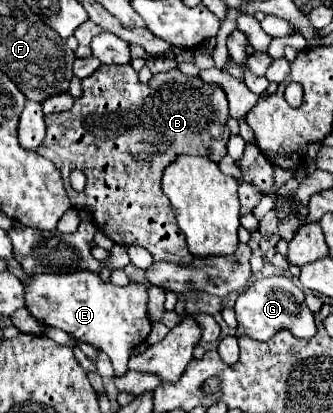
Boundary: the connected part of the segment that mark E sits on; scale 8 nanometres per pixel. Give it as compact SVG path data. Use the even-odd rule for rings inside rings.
M95 272L75 274L33 274L25 280L25 308L45 326L55 326L69 336L103 350L113 364L115 376L127 374L131 350L145 342L151 322L147 318L147 288L129 284L119 288L103 282Z

